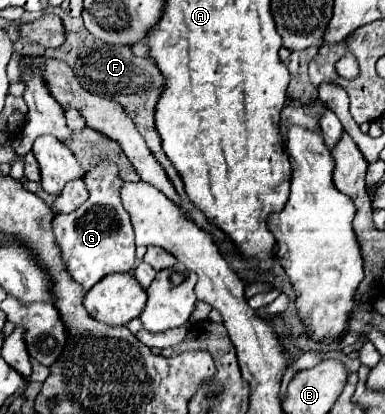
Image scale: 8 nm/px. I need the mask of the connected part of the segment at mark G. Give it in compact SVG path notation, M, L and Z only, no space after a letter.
M98 163L84 175L84 183L90 197L76 211L56 215L52 219L52 229L66 271L84 287L84 291L88 291L108 273L132 271L136 261L136 245L130 215L120 201L120 185L124 181L118 177L118 167L114 163Z

